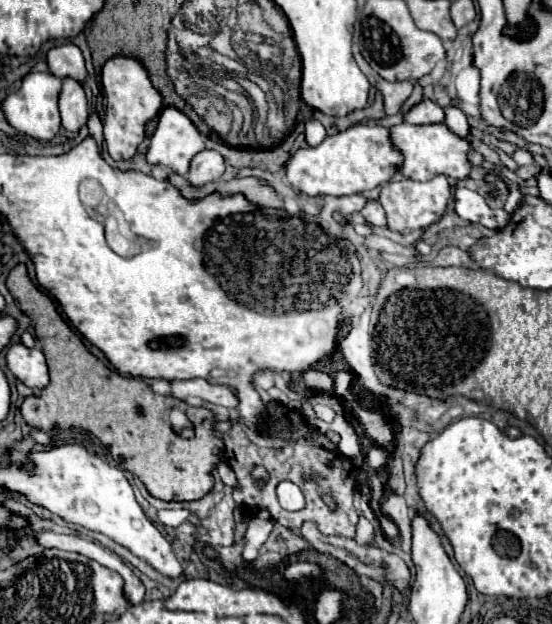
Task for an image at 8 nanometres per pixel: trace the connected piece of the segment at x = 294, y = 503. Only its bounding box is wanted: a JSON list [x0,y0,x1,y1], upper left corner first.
[277,483,305,511]

